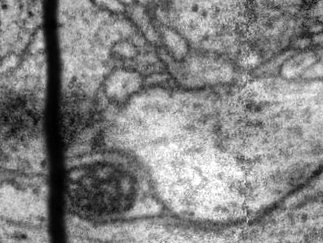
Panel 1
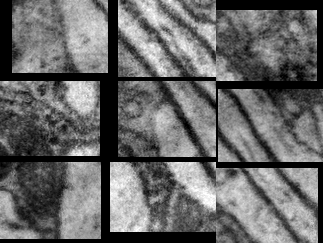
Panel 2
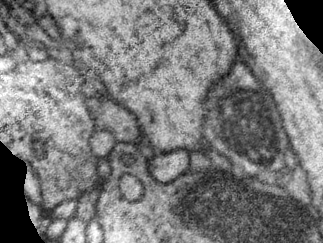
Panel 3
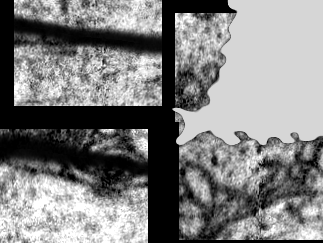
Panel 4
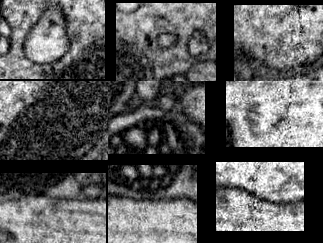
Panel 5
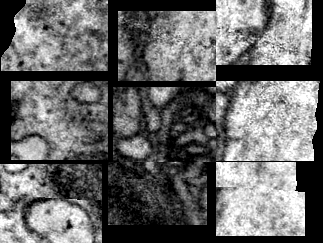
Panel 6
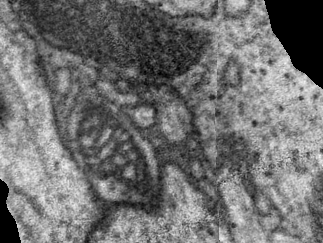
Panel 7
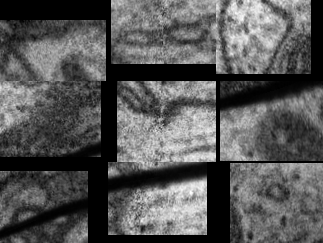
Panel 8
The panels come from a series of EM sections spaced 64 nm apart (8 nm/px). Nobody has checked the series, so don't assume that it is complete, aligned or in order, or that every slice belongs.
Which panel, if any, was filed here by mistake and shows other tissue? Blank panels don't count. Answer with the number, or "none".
2

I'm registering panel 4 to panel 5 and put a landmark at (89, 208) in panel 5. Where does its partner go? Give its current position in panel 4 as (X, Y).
(51, 183)

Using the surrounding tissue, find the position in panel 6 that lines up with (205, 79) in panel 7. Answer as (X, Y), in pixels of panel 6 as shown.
(82, 134)

